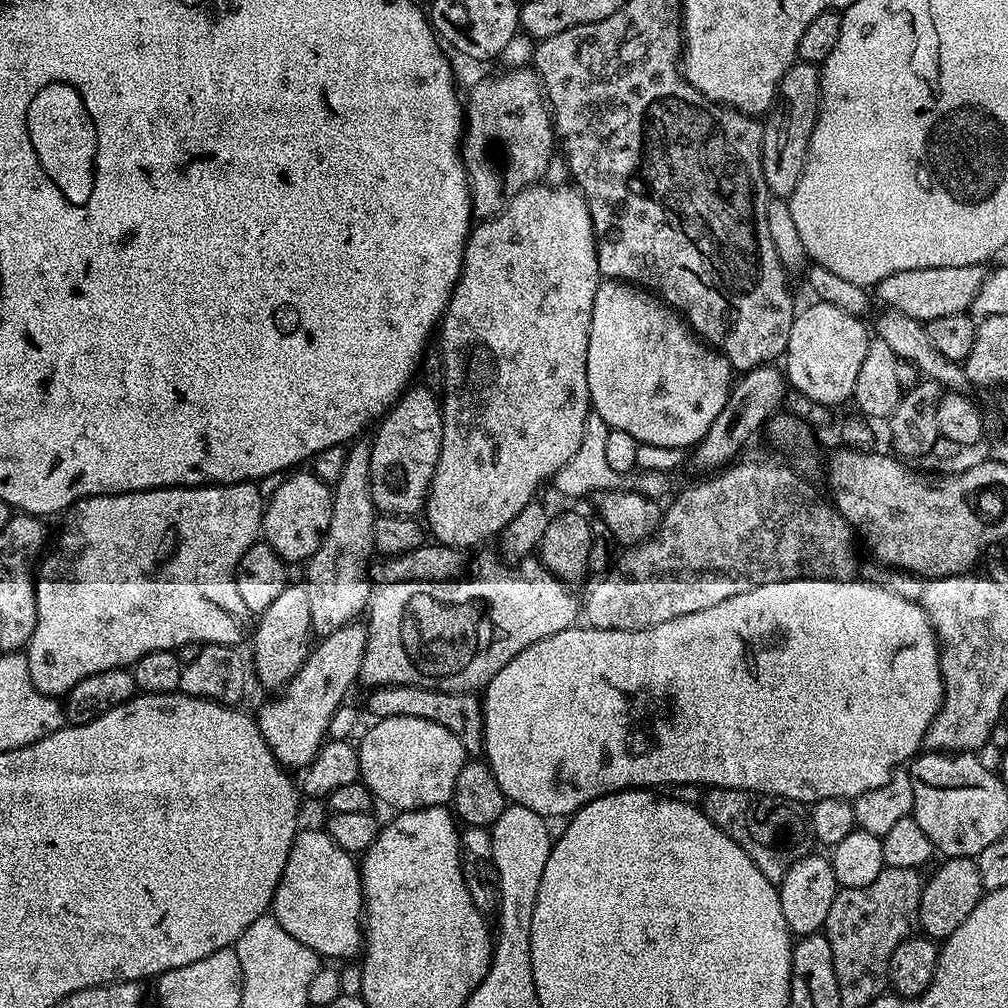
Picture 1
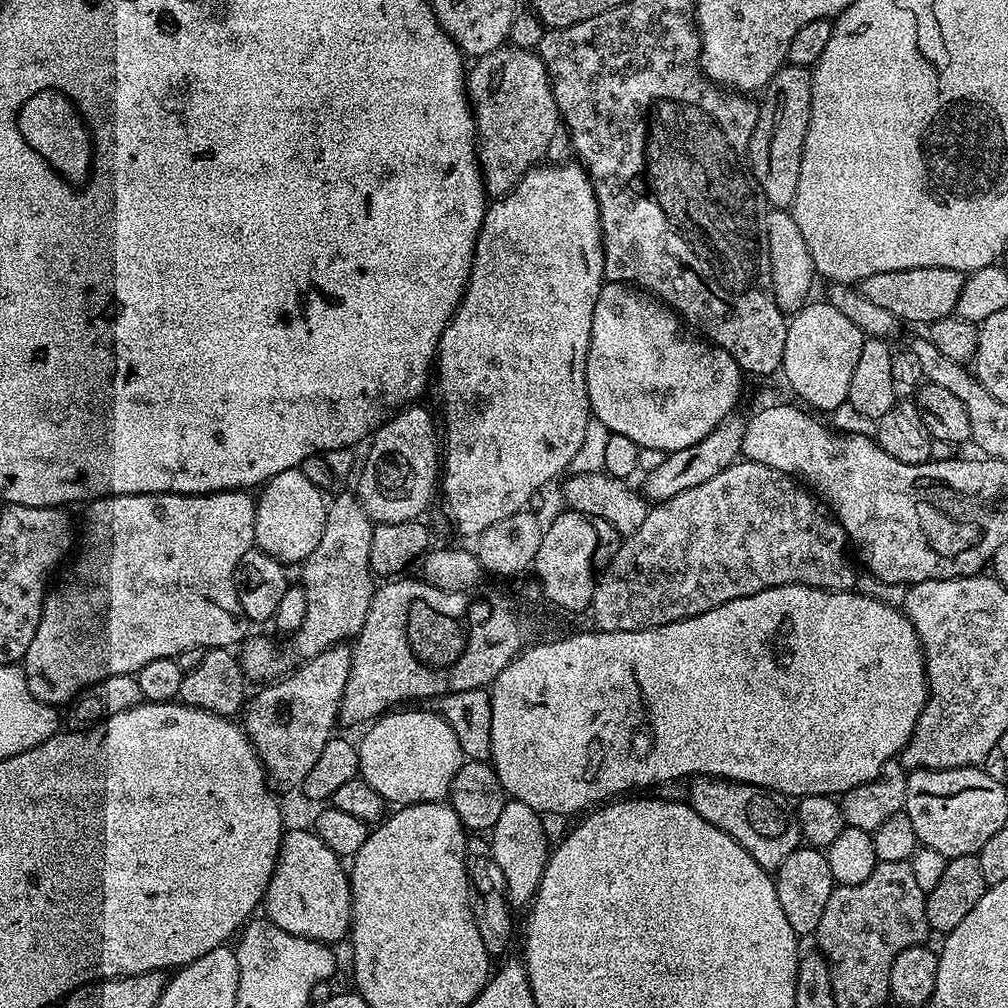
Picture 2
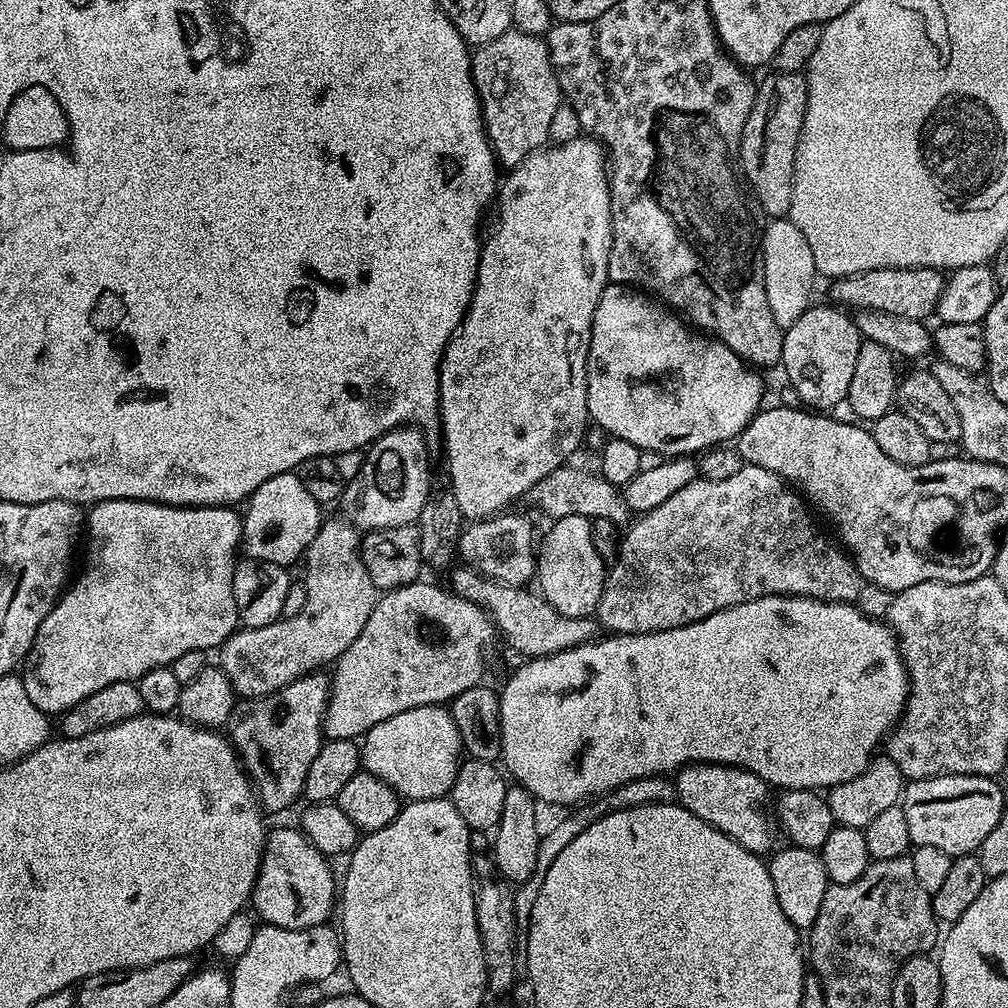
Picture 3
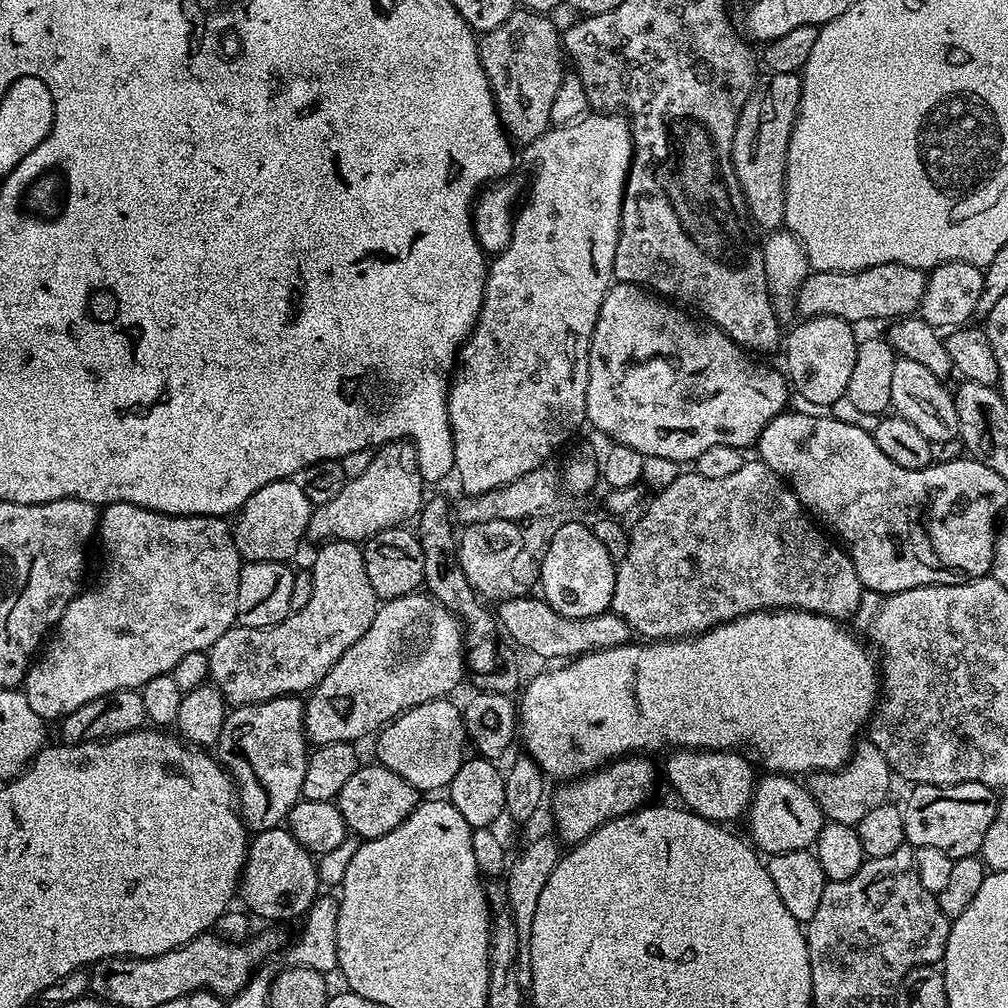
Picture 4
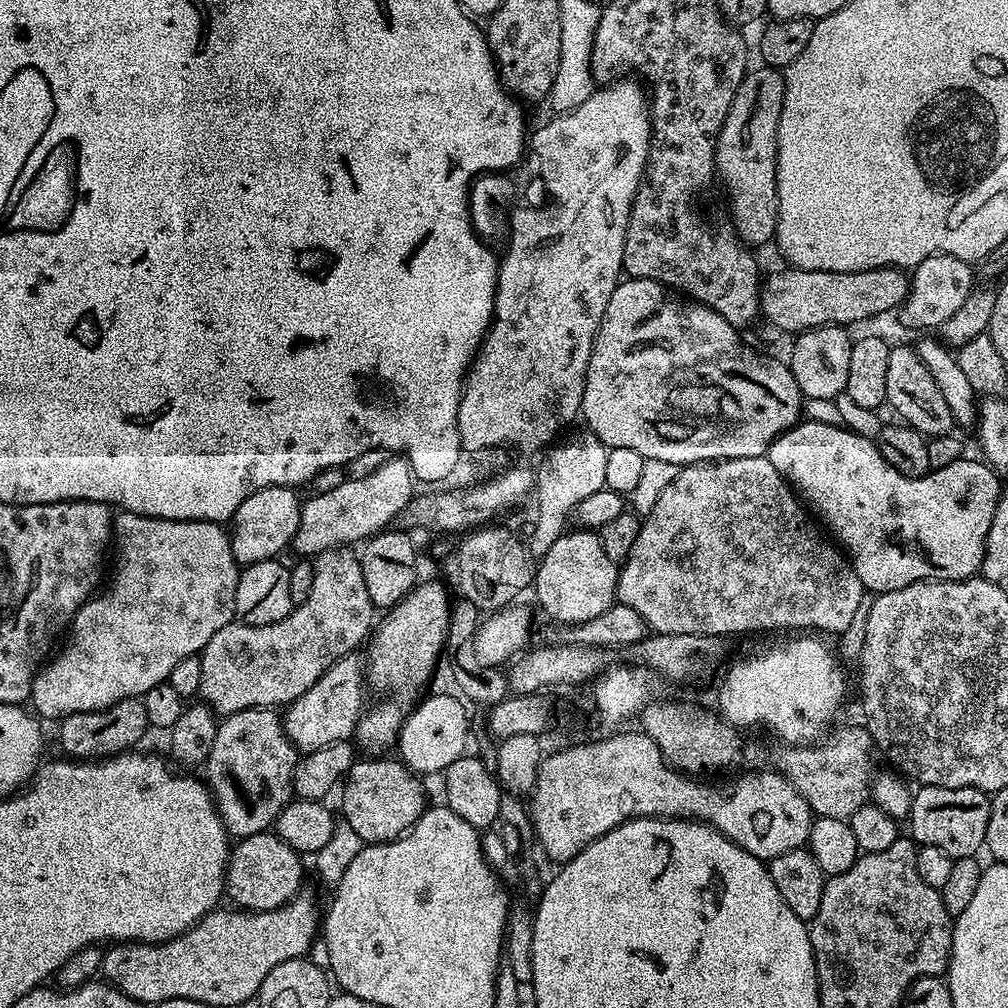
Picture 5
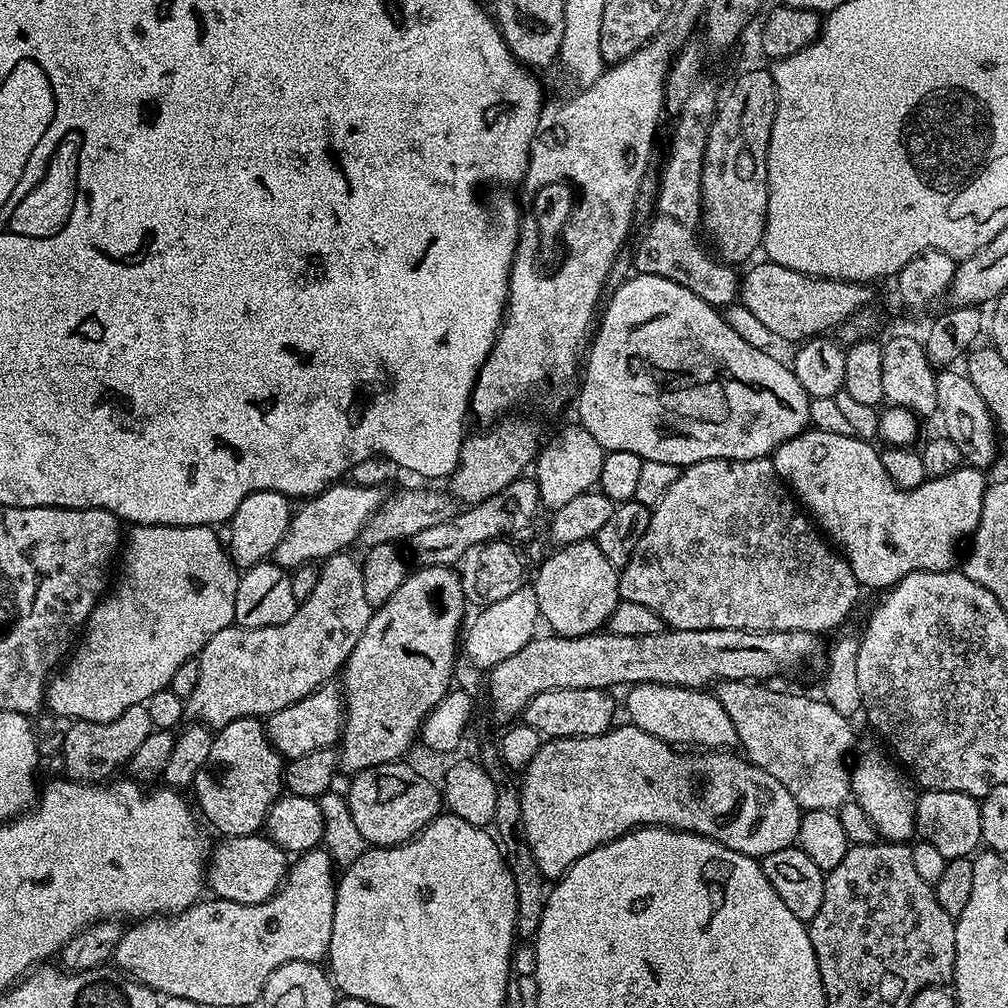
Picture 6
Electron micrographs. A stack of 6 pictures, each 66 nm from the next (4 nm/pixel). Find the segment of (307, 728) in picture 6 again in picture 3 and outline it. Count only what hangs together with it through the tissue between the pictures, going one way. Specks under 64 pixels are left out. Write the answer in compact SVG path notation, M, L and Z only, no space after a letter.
M417 582L407 584L401 588L395 588L392 592L383 593L377 599L374 610L370 618L366 618L366 626L362 626L362 634L350 642L350 646L342 653L340 659L334 665L334 671L330 676L330 687L328 689L328 705L324 711L323 735L329 740L356 740L363 737L372 727L380 722L386 722L396 714L402 714L403 711L414 710L415 707L426 707L430 705L447 705L462 690L470 690L481 683L484 676L484 667L488 664L488 655L492 652L496 640L498 644L498 633L495 624L492 623L491 616L484 609L479 608L474 602L463 600L462 597L453 594L447 587L439 588L436 584L424 584Z

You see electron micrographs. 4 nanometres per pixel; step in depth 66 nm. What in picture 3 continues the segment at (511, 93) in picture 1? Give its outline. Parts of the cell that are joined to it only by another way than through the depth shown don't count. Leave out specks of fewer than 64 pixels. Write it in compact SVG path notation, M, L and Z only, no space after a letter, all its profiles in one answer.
M509 30L497 40L489 44L479 45L471 53L472 81L476 93L480 95L480 113L484 116L484 133L492 144L497 161L505 164L505 169L517 168L528 155L549 143L550 122L554 118L554 110L562 103L560 83L556 71L552 68L547 43L541 37L525 32Z

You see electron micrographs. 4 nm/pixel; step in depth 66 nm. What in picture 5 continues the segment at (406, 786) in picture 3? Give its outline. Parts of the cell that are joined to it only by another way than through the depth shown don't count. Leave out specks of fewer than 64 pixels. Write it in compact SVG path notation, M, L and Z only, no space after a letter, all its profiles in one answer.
M455 693L427 696L417 703L404 720L403 730L396 743L401 761L414 772L426 774L443 773L451 762L465 755L468 740L468 712L465 701Z

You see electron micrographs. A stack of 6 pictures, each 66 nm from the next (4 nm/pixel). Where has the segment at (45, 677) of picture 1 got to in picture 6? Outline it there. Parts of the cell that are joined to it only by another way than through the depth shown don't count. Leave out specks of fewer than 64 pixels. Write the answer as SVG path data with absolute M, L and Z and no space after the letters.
M137 524L131 531L129 536L127 533L118 575L110 591L89 614L88 623L83 625L82 635L66 663L49 679L47 711L65 716L65 721L110 722L118 718L118 714L130 710L130 706L144 704L158 694L158 690L169 687L178 666L197 659L206 642L210 642L218 630L233 627L236 618L234 598L238 594L240 572L228 557L225 541L216 537L215 527L207 524Z

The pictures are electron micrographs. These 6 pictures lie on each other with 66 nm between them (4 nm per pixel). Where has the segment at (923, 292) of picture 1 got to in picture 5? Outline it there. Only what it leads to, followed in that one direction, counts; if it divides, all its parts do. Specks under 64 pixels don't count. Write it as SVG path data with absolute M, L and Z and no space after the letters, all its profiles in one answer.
M791 266L763 281L760 311L776 328L799 334L827 324L853 326L875 316L895 313L908 297L909 277L898 268L875 268L861 272L802 270Z

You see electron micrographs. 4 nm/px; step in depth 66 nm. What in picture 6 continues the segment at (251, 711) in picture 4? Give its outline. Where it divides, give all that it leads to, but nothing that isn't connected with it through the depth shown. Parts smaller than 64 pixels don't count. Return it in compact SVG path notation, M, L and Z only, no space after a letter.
M247 716L230 722L213 735L210 755L206 757L202 770L198 770L194 793L196 792L195 803L198 805L199 815L205 821L208 819L220 831L221 837L257 835L267 825L268 811L272 809L273 802L282 795L285 763L284 757L268 740L265 725L257 717Z

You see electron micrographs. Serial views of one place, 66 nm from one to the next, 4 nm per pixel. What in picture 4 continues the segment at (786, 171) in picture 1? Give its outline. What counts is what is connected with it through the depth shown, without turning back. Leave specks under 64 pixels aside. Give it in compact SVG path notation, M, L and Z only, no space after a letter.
M765 71L757 79L754 90L750 90L750 98L746 98L742 114L738 114L732 146L732 165L744 195L748 197L749 217L753 225L764 234L784 228L786 154L799 104L800 77L797 73Z

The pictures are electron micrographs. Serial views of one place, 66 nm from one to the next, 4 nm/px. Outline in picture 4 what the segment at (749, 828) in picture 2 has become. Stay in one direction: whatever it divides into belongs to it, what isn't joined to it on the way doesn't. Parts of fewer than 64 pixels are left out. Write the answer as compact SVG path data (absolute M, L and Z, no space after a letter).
M676 750L671 753L672 757L662 764L662 772L668 775L674 791L680 795L679 803L690 812L697 812L702 818L717 822L729 822L745 815L752 805L752 794L756 791L758 772L747 755L736 750Z

